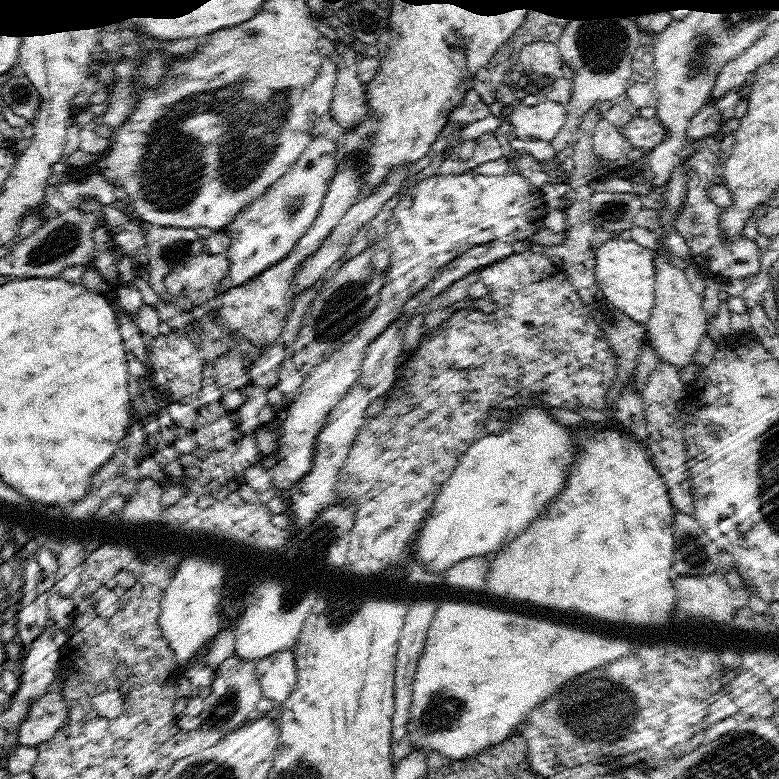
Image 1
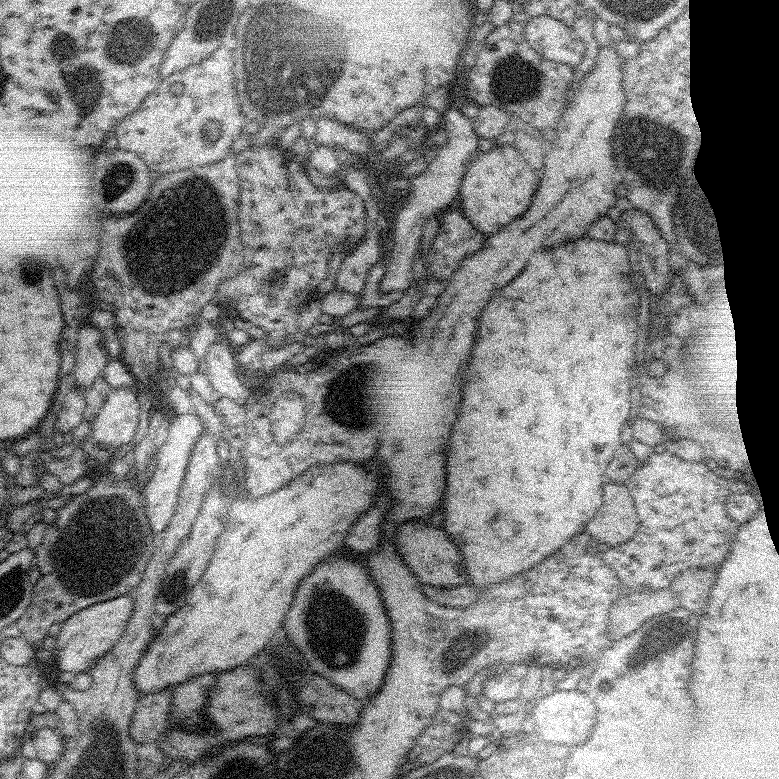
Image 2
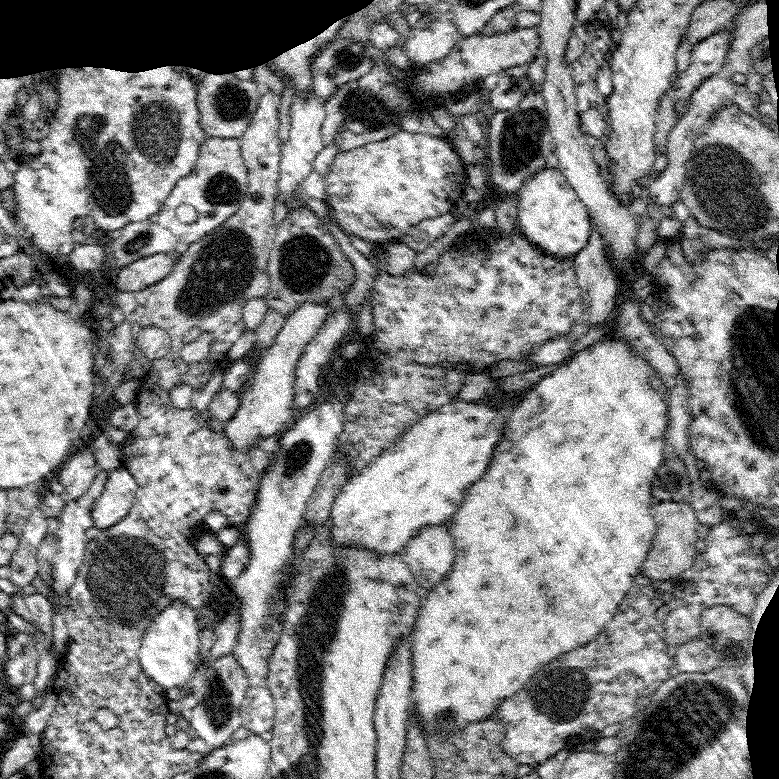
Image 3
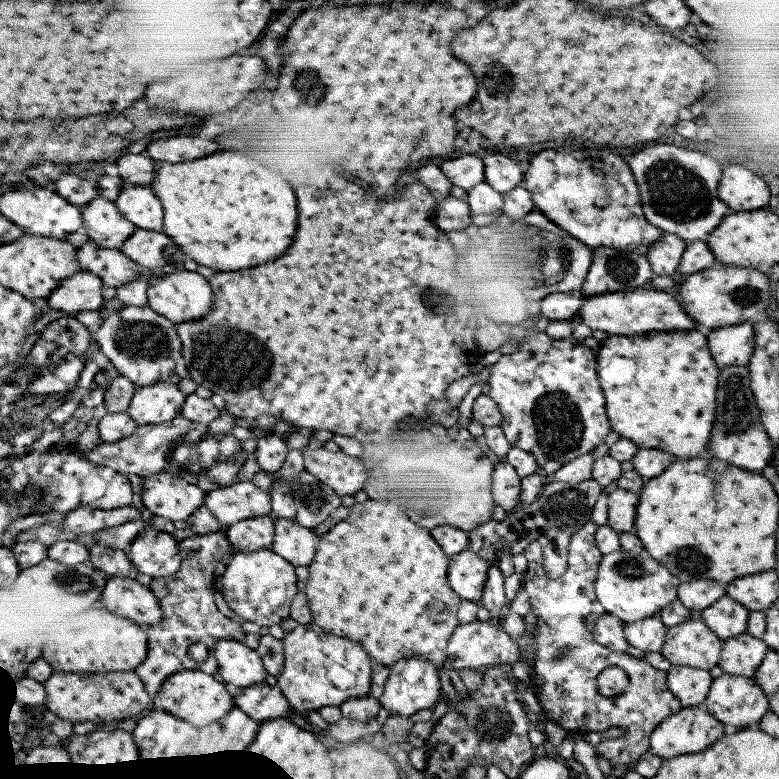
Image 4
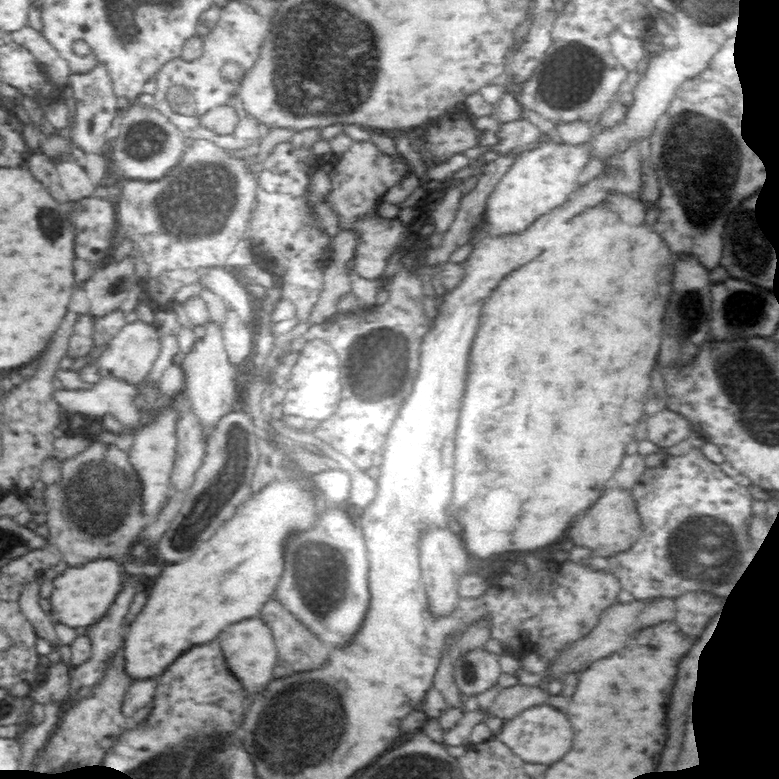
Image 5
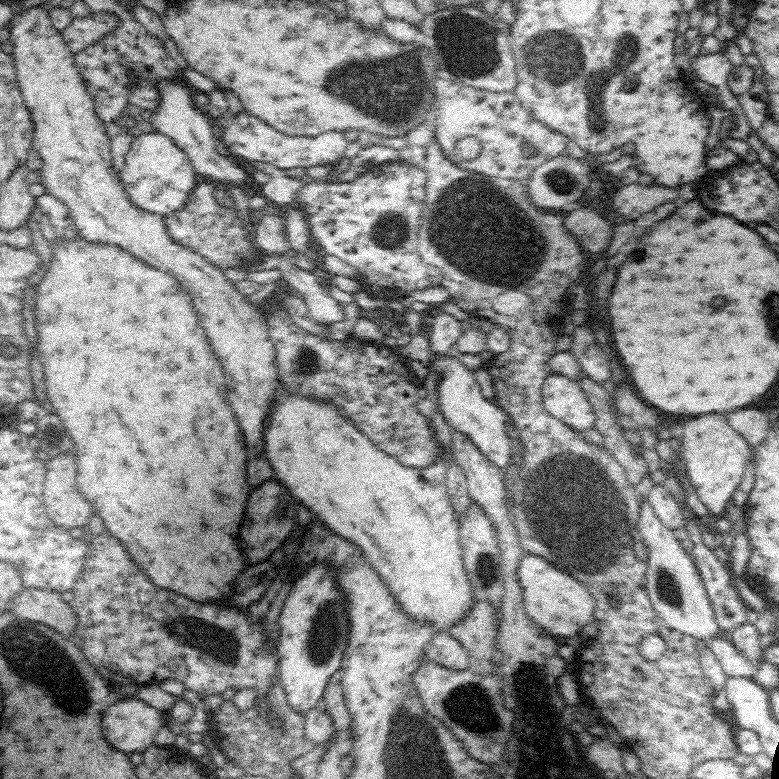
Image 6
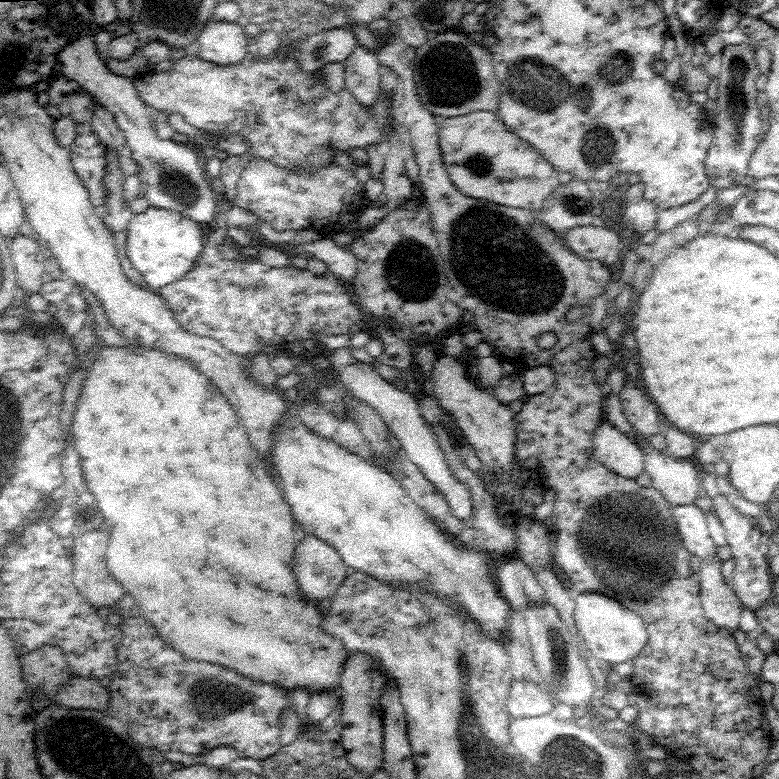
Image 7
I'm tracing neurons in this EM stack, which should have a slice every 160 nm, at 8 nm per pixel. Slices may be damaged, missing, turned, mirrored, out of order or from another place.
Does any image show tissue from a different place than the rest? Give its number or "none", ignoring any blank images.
4

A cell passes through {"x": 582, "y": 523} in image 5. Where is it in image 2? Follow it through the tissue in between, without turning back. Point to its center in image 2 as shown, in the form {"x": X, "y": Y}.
{"x": 615, "y": 524}

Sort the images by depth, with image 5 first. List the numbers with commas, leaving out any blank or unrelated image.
5, 2, 6, 7, 3, 1

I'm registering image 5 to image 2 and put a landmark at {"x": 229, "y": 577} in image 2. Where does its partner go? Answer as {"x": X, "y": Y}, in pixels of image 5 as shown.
{"x": 239, "y": 540}

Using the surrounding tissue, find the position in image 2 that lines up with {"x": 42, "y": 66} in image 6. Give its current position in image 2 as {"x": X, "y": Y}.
{"x": 615, "y": 81}

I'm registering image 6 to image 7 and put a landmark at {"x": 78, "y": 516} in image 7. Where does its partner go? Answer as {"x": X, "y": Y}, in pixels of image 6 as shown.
{"x": 41, "y": 430}

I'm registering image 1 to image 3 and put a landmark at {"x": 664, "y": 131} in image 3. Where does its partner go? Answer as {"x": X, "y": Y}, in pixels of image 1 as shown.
{"x": 754, "y": 238}

